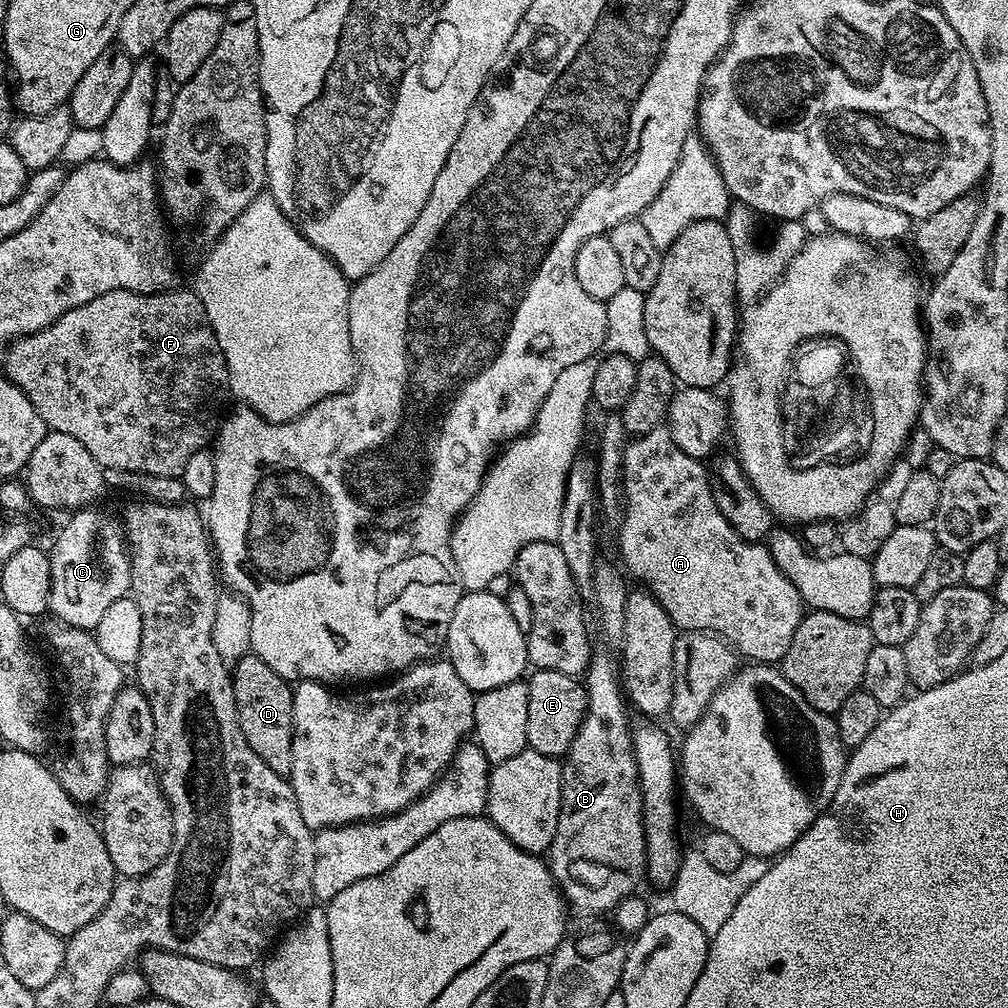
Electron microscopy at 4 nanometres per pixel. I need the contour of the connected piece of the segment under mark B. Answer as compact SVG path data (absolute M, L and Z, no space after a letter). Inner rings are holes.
M600 651L593 655L588 663L588 671L582 677L585 694L588 696L588 708L560 769L562 802L558 828L548 851L548 865L565 903L573 913L611 913L623 900L627 900L637 891L640 880L642 884L646 876L642 794L621 676L617 657L615 660L610 653Z

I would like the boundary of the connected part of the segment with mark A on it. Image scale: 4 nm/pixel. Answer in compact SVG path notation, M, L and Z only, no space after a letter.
M661 426L649 432L641 432L635 438L627 441L624 447L622 485L622 515L624 514L624 521L620 524L620 556L624 559L625 565L623 564L623 567L626 569L627 575L633 581L636 579L642 580L645 583L643 585L663 605L677 629L685 632L711 632L713 636L718 636L721 640L727 640L741 657L749 656L747 658L749 661L757 664L779 665L784 659L786 650L790 650L790 642L794 638L794 630L798 630L801 620L806 615L806 605L801 600L791 575L783 572L777 566L772 555L768 553L767 547L760 542L744 540L736 533L734 526L730 526L730 522L726 522L726 518L722 518L722 514L718 510L718 502L714 502L714 494L710 490L707 467L701 461L690 458L690 454L678 450L671 432L668 431L667 427Z

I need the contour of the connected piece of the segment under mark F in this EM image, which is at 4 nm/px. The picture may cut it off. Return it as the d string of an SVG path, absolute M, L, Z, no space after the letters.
M110 290L58 318L50 326L38 330L29 336L19 336L8 345L4 356L3 375L7 376L18 390L25 392L34 402L34 410L42 414L44 425L54 432L70 434L70 438L78 438L86 450L90 450L90 458L98 462L103 469L118 469L122 472L134 472L156 476L179 477L180 471L192 455L205 451L215 441L220 430L222 417L225 415L224 403L230 400L228 386L228 367L226 358L218 346L218 338L214 334L212 324L208 321L206 310L195 290L176 292L131 292L130 290Z

